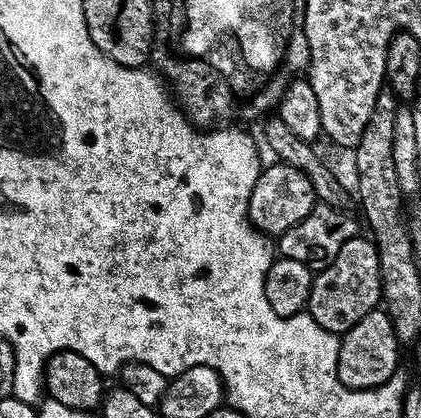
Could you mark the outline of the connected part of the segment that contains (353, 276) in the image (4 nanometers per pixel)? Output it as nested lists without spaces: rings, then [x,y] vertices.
[[[358,235],[347,239],[339,255],[335,255],[327,268],[320,270],[313,278],[307,312],[315,319],[315,323],[319,323],[319,327],[338,335],[355,327],[363,315],[378,308],[383,301],[380,255],[374,242],[365,237]]]

